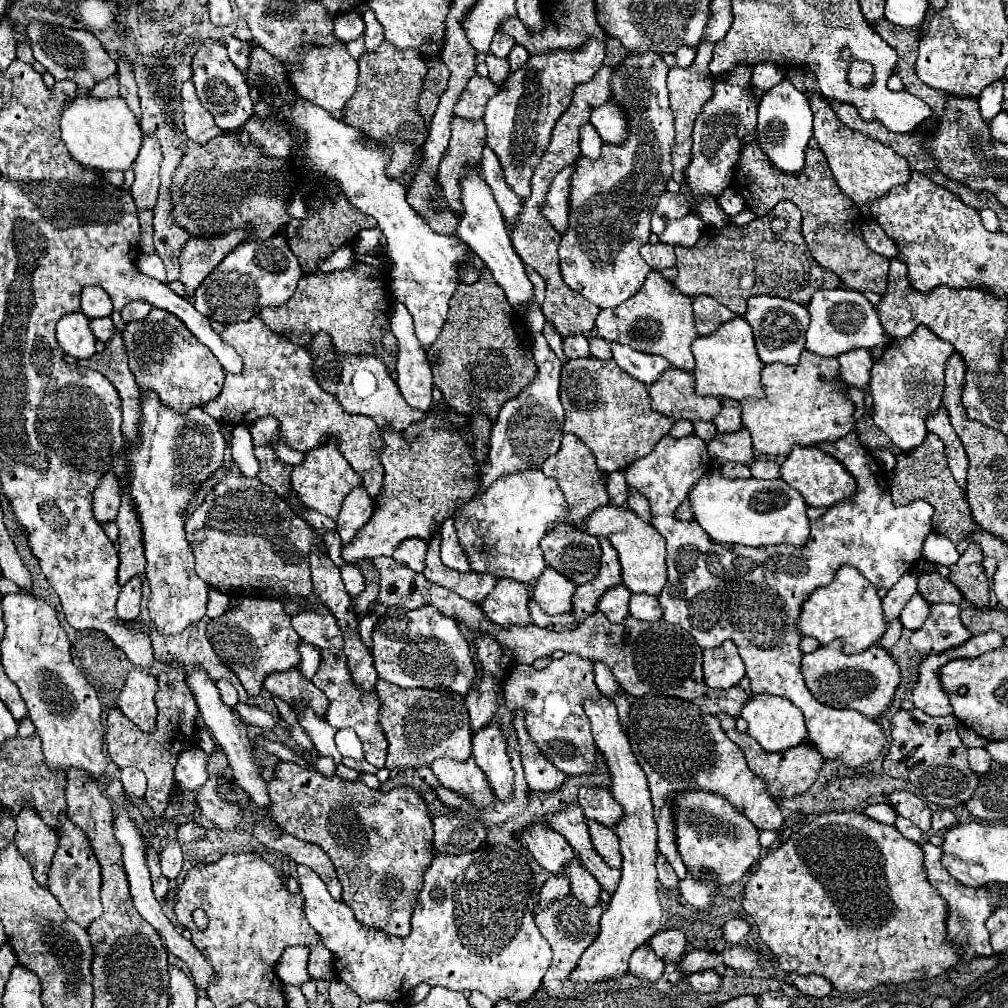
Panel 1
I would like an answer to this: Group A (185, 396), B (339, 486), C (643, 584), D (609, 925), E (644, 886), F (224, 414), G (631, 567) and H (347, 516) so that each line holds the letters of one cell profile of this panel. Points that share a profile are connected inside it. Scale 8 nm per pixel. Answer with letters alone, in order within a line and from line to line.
A
B
C G
D E
F
H

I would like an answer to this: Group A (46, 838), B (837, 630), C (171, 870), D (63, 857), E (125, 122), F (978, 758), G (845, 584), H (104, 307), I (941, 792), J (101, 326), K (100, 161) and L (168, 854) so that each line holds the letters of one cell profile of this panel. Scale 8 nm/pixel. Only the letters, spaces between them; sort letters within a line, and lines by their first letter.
A
B G
C L
D
E K
F
H
I
J

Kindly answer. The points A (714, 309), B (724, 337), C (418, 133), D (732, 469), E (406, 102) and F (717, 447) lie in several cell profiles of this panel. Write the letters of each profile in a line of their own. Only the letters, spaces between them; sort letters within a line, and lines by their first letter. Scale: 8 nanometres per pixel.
A
B
C E
D
F

